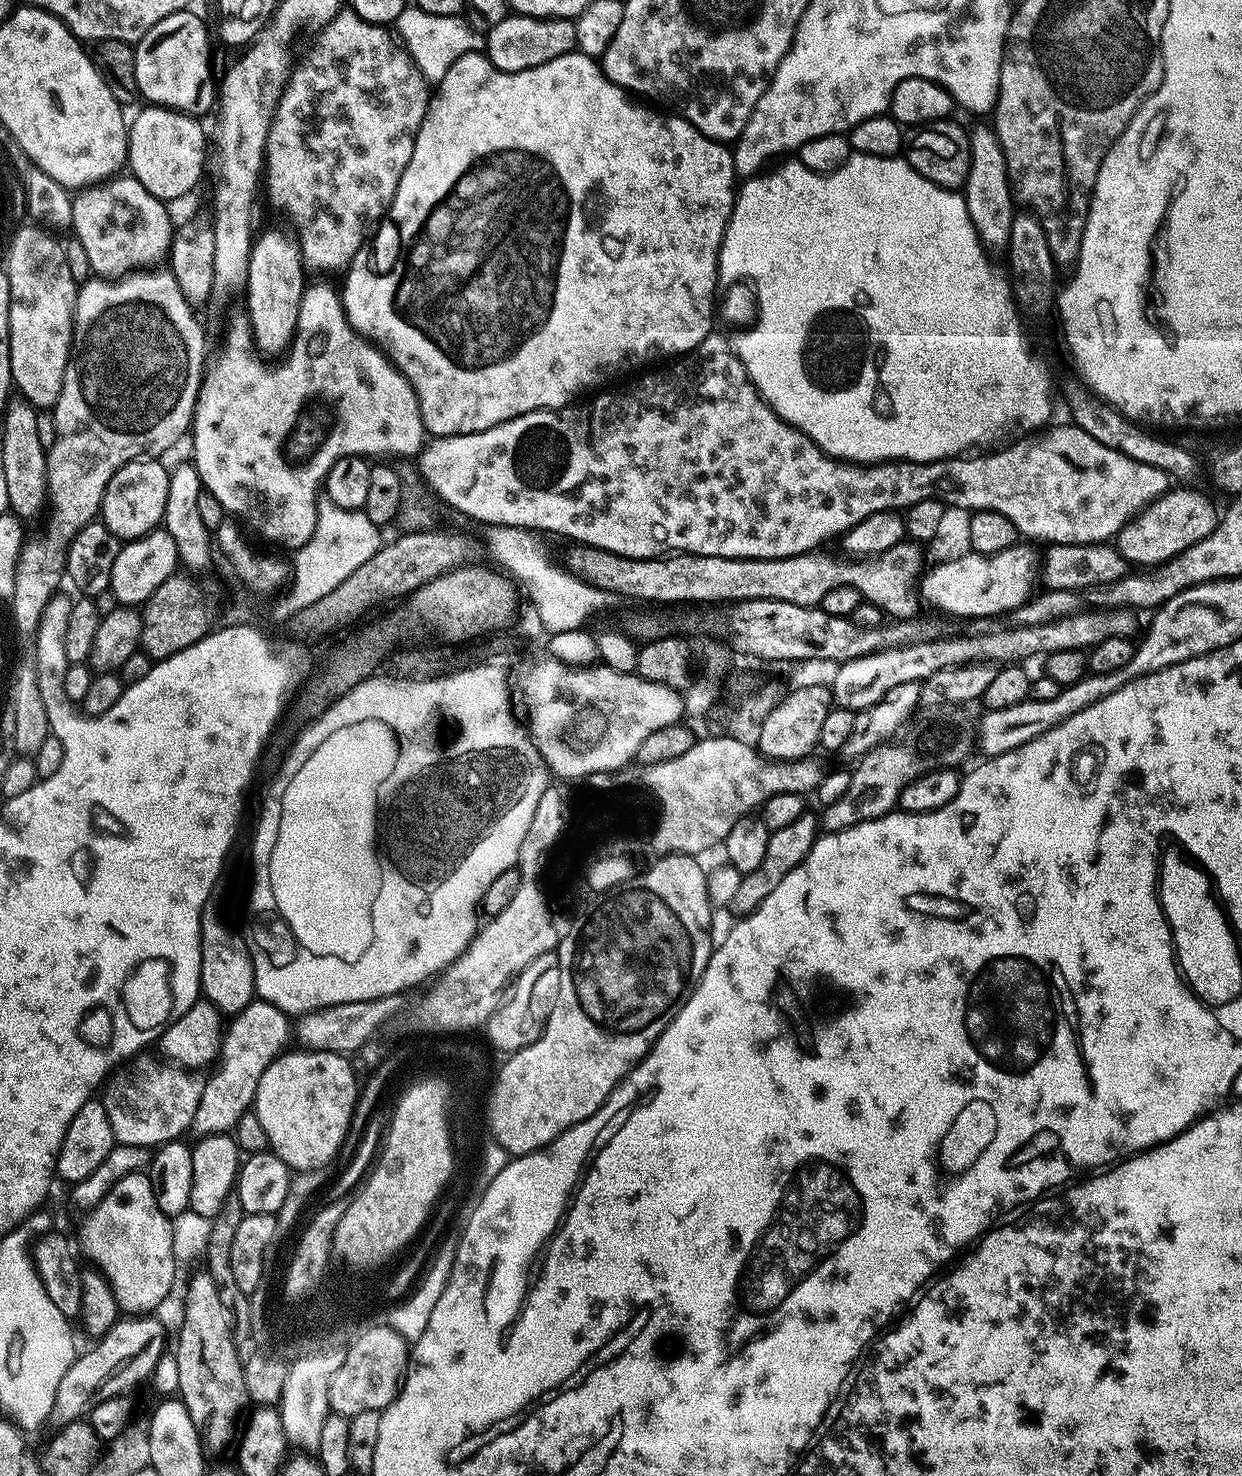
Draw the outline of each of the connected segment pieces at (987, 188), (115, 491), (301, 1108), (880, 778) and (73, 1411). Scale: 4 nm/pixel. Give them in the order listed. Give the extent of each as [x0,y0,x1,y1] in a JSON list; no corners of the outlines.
[[962,124,1017,253],[100,458,169,542],[254,1050,358,1172],[818,716,974,833],[50,1314,166,1429]]

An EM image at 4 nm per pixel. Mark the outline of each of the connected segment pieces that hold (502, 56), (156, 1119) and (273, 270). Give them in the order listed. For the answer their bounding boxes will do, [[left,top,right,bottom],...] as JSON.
[[486,14,577,72],[102,1054,204,1150],[246,232,306,353]]

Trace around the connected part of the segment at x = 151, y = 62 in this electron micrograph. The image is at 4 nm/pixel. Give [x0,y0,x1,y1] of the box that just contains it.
[134,10,218,117]

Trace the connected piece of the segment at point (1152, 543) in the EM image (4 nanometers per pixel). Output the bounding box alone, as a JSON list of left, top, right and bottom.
[1115,486,1218,566]

